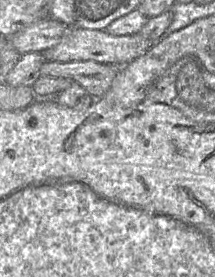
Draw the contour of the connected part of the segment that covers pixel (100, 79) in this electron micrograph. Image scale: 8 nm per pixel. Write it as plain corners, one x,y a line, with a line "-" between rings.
45,61
40,77
70,78
79,82
93,98
100,98
109,90
120,67
95,61

